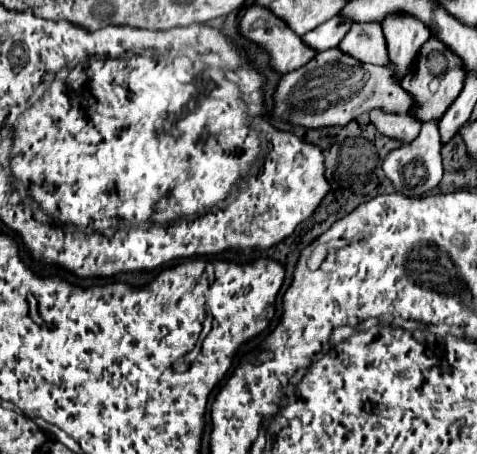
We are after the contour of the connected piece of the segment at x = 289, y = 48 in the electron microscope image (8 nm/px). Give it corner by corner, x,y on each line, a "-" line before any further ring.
257,3
247,9
247,13
243,15
243,19
241,19
241,23
239,23
239,29
241,29
241,33
243,33
249,41
255,41
255,43
259,43
263,49
269,51
269,55
271,55
271,65
273,65
273,69
279,71
279,73
289,73
289,71
295,71
297,67
307,65
309,59
313,59
315,53
317,53
315,49
307,47
307,45
303,43
303,39
301,39
283,19
279,19
271,9
263,7
263,5
257,5

